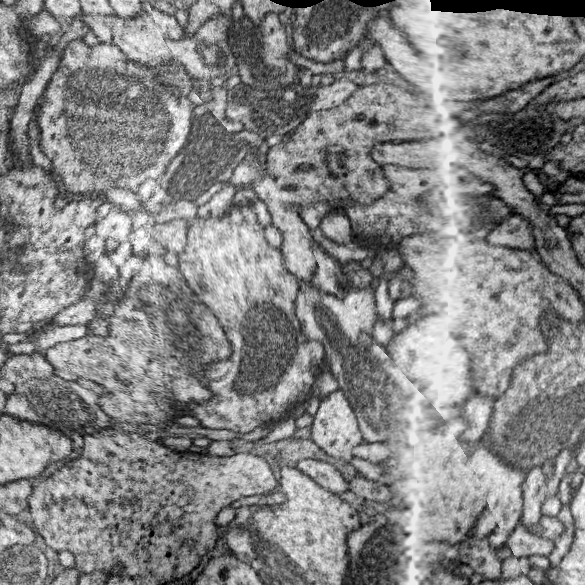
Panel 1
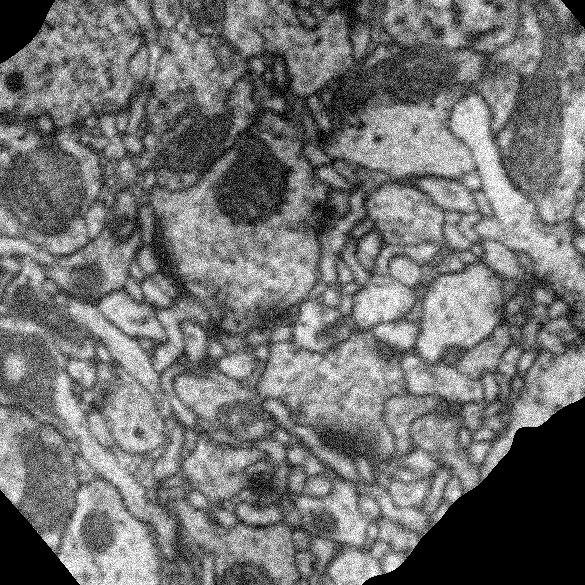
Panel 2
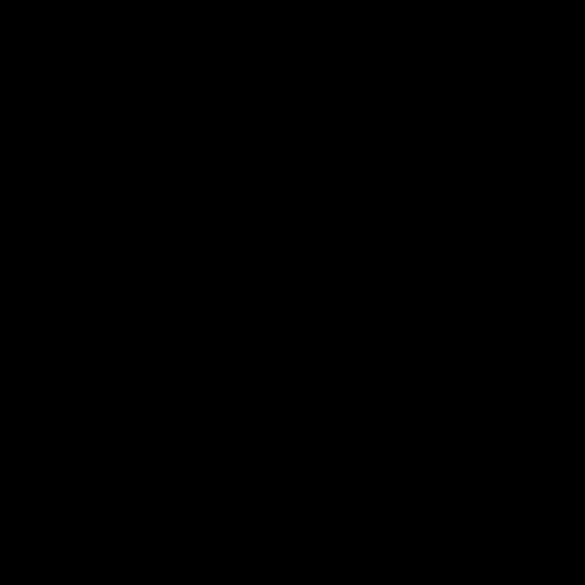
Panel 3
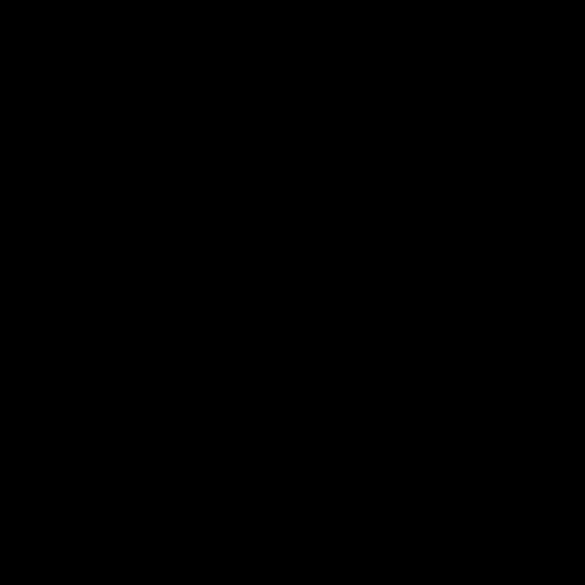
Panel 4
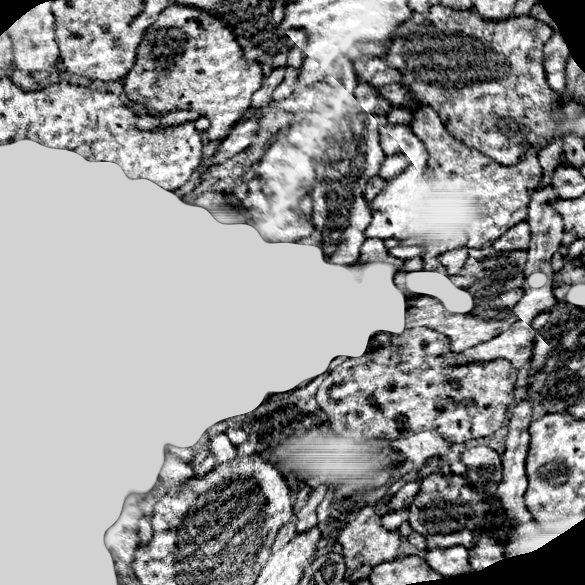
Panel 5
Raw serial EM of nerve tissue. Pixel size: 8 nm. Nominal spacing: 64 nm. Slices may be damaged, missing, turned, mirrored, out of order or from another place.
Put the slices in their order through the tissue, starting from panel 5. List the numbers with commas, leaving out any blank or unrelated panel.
5, 1, 2

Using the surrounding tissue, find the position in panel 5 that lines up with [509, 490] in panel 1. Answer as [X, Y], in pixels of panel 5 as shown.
[397, 6]

